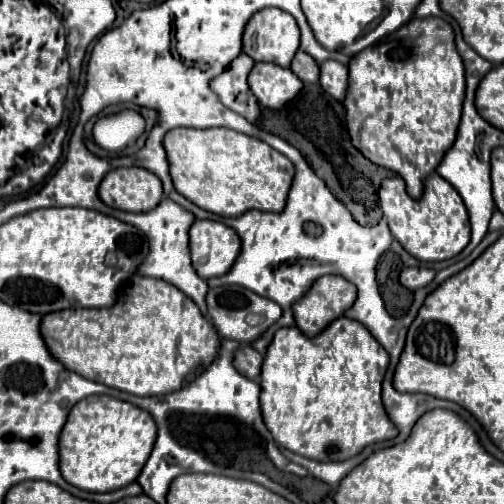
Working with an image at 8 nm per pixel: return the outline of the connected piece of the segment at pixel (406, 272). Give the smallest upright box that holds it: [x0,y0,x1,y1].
[399,266,435,290]

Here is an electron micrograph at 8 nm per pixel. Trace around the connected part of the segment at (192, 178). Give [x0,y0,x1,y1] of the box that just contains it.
[163,128,293,218]

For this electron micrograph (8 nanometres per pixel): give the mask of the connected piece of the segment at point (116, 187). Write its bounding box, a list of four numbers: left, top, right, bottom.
[97,168,163,212]

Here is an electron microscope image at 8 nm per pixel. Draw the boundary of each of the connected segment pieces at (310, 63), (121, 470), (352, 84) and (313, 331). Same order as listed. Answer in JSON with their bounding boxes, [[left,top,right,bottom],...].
[[289,50,319,84],[59,396,157,492],[343,16,465,198],[291,276,357,336]]

